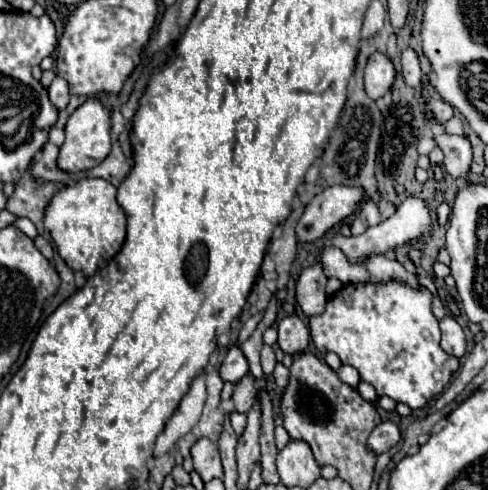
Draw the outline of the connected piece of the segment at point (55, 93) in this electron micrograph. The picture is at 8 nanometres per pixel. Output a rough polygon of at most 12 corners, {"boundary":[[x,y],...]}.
{"boundary":[[56,76],[48,94],[58,110],[68,106],[68,82]]}

